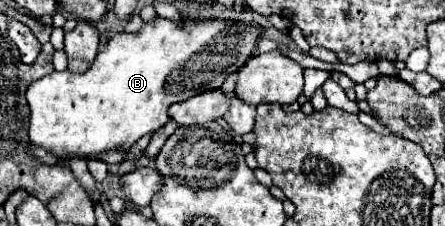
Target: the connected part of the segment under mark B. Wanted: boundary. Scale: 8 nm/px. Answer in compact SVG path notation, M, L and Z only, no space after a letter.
M155 16L153 22L145 22L143 28L135 34L119 32L97 54L93 66L85 74L73 74L69 70L51 72L49 76L35 80L27 88L27 102L31 108L31 144L43 146L45 150L57 154L63 164L69 162L73 156L95 158L99 152L111 148L131 148L133 142L137 142L141 136L155 132L169 120L167 108L171 104L183 102L207 90L221 88L225 78L243 68L245 62L253 56L261 34L263 26L257 22L241 24L221 18L183 18L183 26L179 26L177 22L161 16Z

